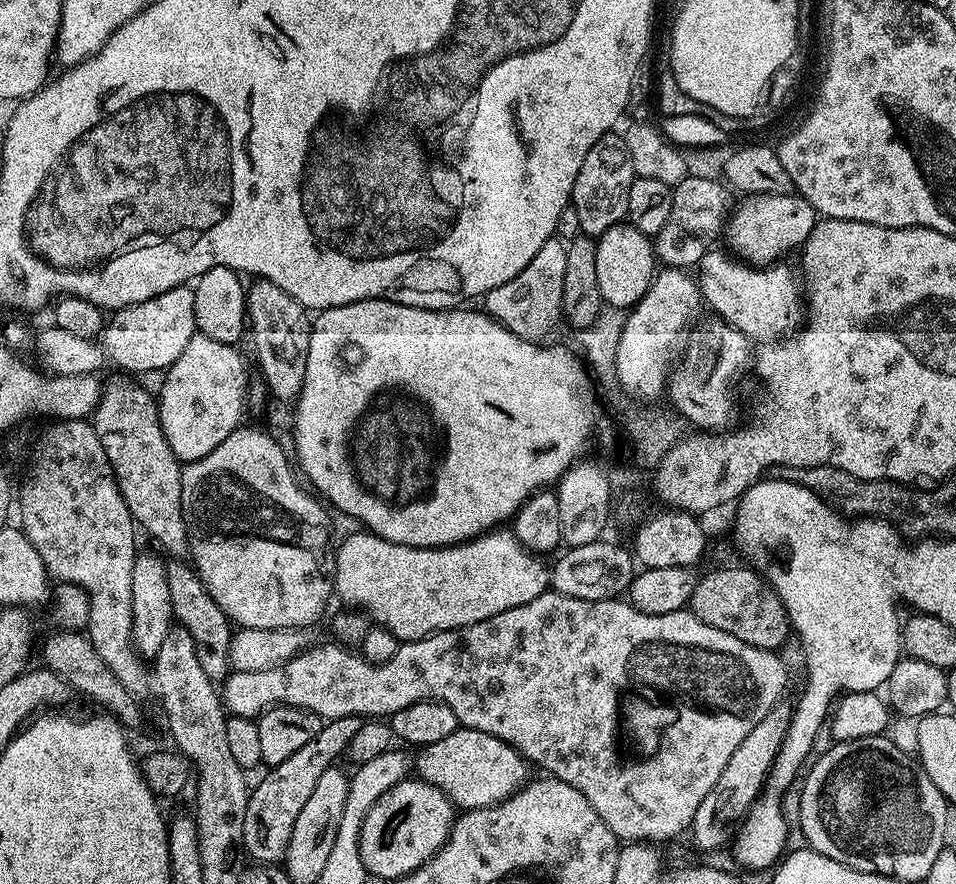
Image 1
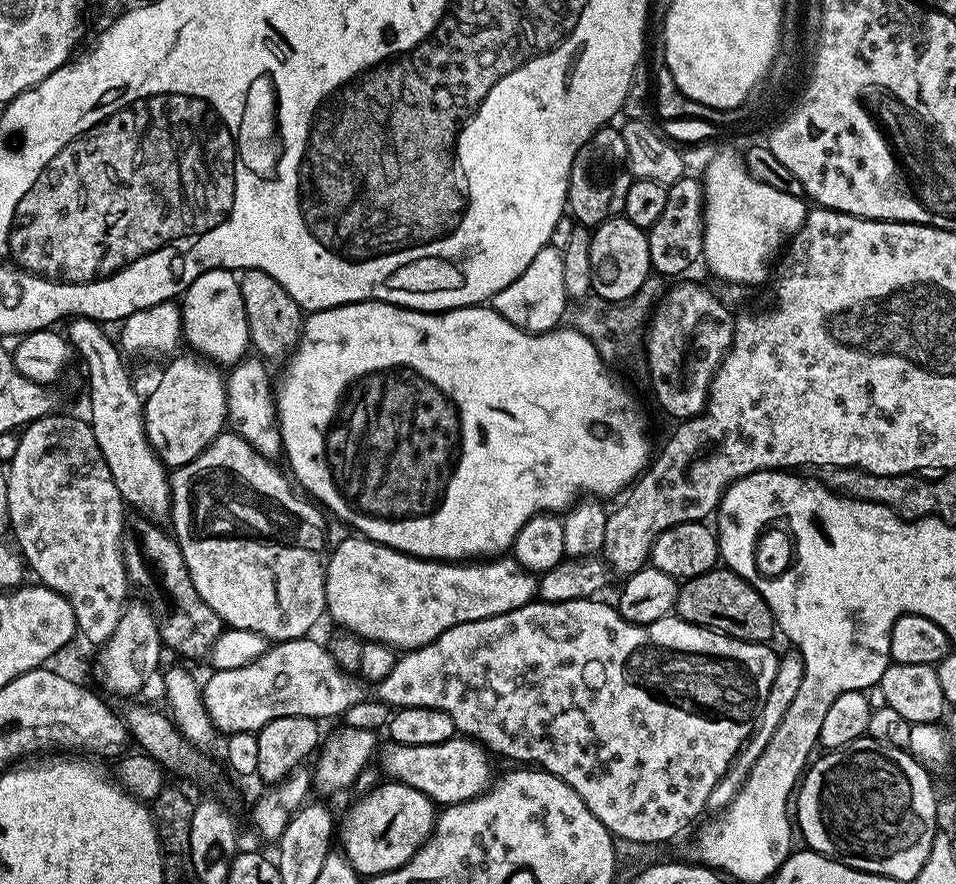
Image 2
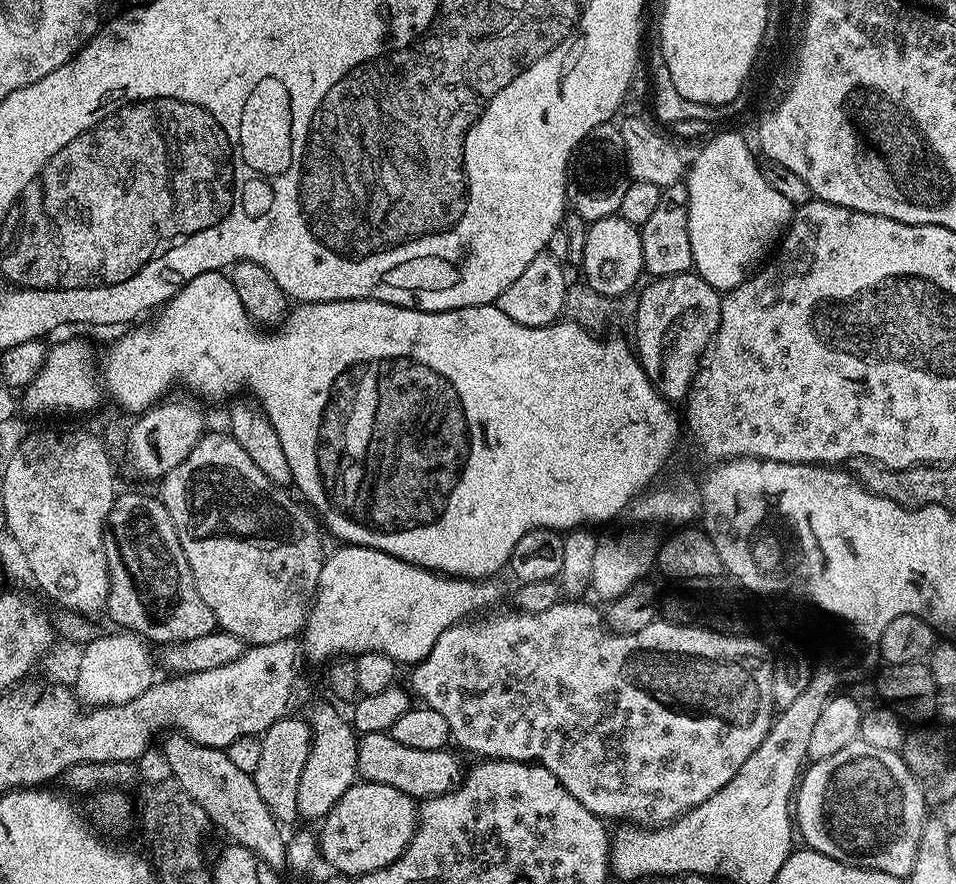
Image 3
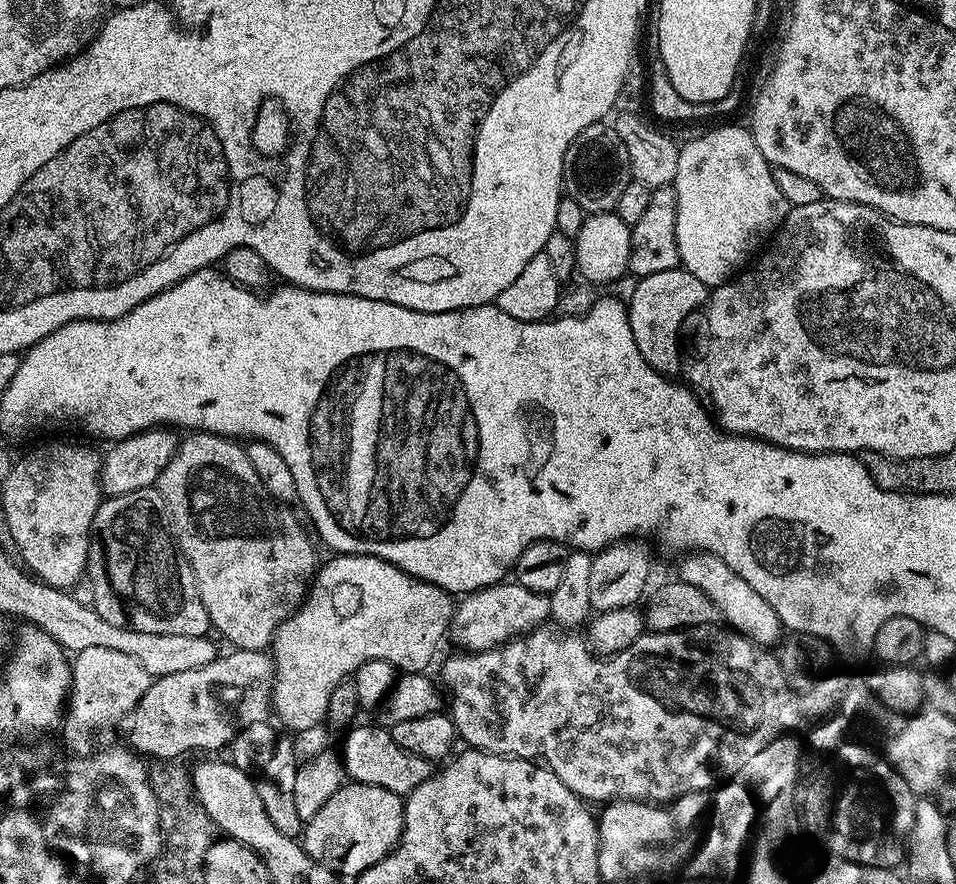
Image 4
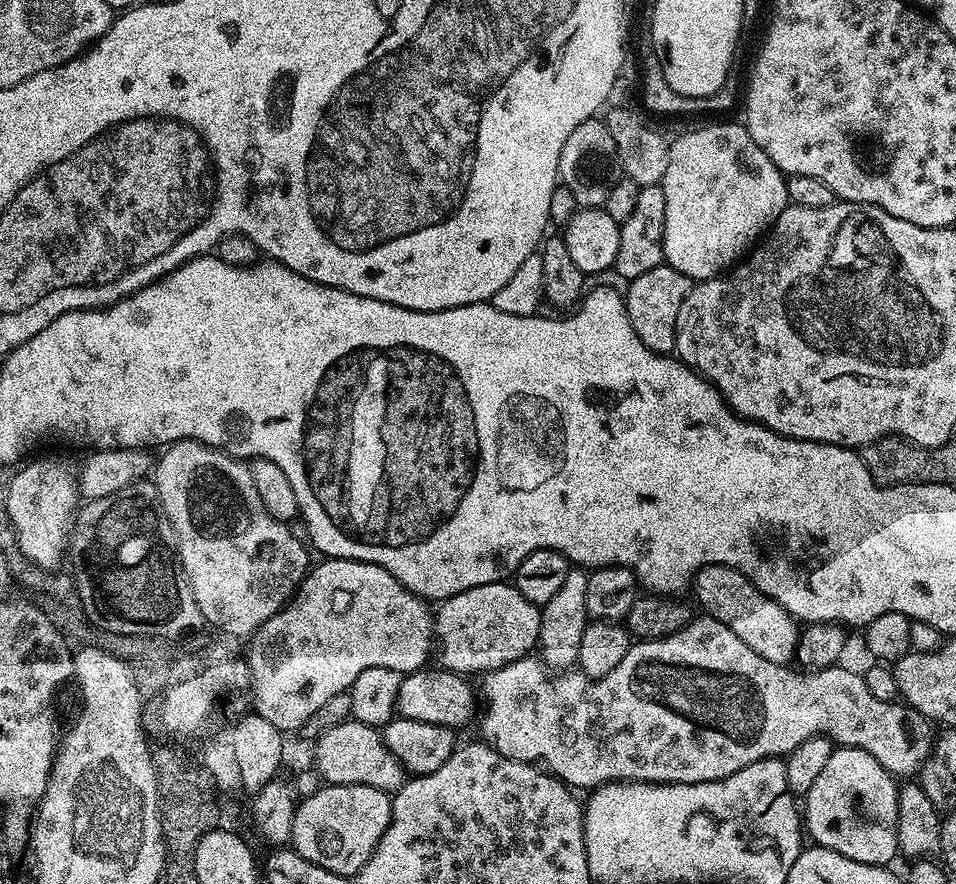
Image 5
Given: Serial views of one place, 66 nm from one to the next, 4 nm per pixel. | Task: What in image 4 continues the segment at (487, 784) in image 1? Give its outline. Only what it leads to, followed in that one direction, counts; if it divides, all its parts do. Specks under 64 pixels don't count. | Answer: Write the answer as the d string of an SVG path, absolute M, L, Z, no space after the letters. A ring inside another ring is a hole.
M364 724L361 728L352 726L343 733L344 752L342 751L343 771L349 781L370 786L382 786L382 790L390 790L394 794L407 798L415 788L422 786L426 778L434 773L433 761L422 758L418 754L410 754L394 742L391 731L387 727Z

